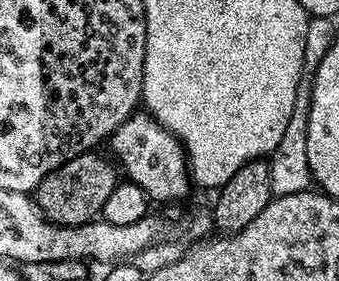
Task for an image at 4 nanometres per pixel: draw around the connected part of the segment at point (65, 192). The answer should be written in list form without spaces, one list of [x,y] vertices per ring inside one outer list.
[[[100,152],[74,156],[40,181],[34,197],[37,208],[48,221],[57,222],[59,226],[80,226],[84,222],[93,221],[103,211],[106,200],[110,200],[110,192],[114,192],[118,185],[118,170],[107,157],[104,159],[96,153]]]

